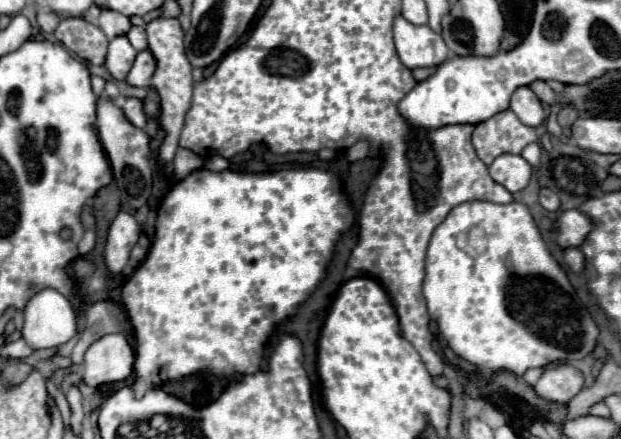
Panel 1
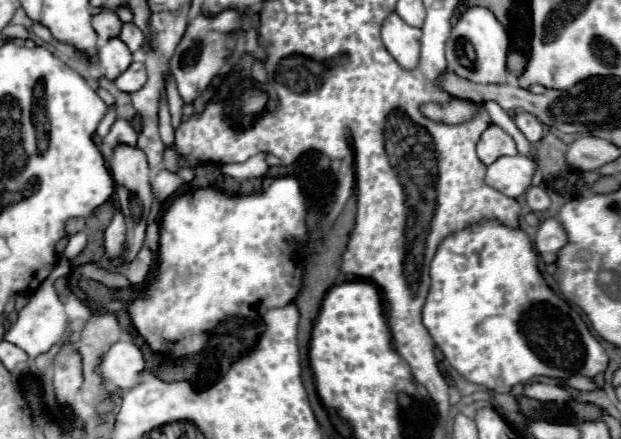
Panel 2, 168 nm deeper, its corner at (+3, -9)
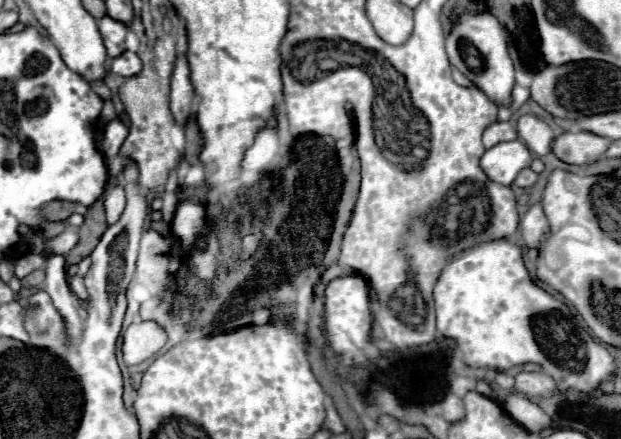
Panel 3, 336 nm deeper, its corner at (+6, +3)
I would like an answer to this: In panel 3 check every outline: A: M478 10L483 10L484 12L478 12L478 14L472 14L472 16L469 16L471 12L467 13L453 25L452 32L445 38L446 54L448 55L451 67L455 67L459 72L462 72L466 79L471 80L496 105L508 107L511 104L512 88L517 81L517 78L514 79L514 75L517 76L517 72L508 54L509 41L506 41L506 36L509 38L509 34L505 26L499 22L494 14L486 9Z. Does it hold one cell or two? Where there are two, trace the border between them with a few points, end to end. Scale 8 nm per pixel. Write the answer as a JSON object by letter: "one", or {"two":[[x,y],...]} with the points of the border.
{"A":"one"}

